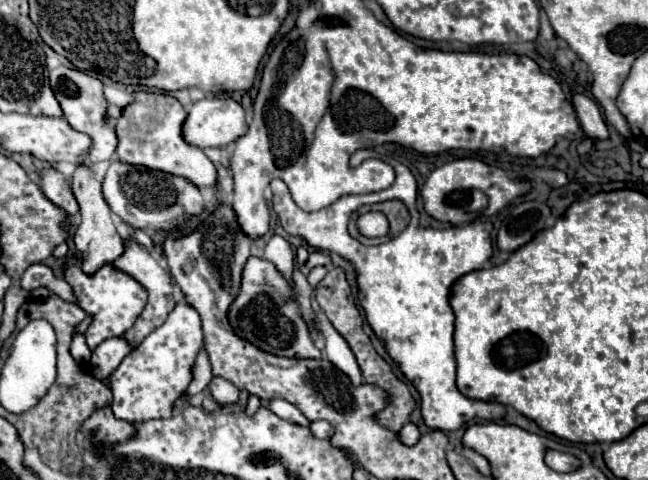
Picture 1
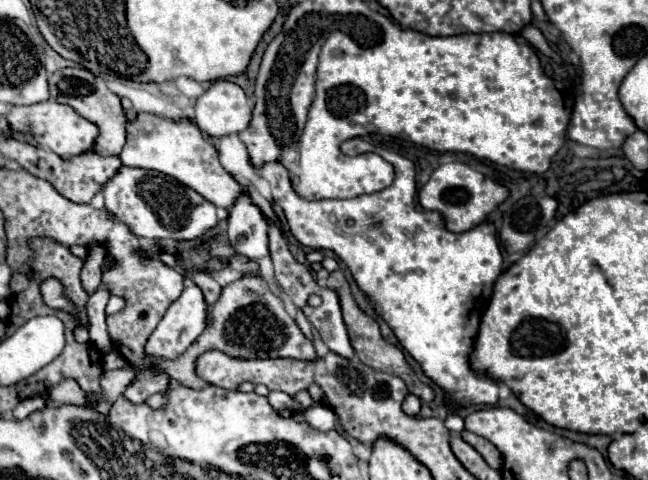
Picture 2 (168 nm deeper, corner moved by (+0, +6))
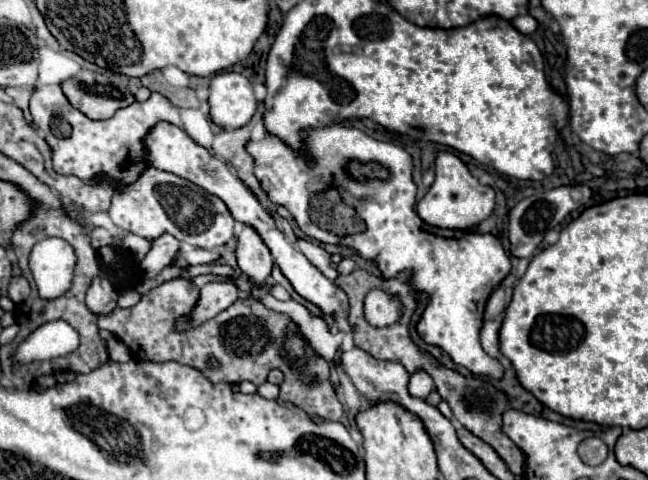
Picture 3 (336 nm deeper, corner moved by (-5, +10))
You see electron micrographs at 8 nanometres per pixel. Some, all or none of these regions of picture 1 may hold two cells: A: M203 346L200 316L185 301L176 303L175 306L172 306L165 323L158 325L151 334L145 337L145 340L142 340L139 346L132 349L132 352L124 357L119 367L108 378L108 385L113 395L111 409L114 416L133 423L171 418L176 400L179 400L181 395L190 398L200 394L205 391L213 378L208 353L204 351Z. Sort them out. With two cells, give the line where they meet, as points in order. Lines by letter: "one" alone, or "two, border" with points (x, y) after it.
A: two, border (203, 349), (197, 354), (191, 370), (191, 380), (184, 390), (185, 394)

